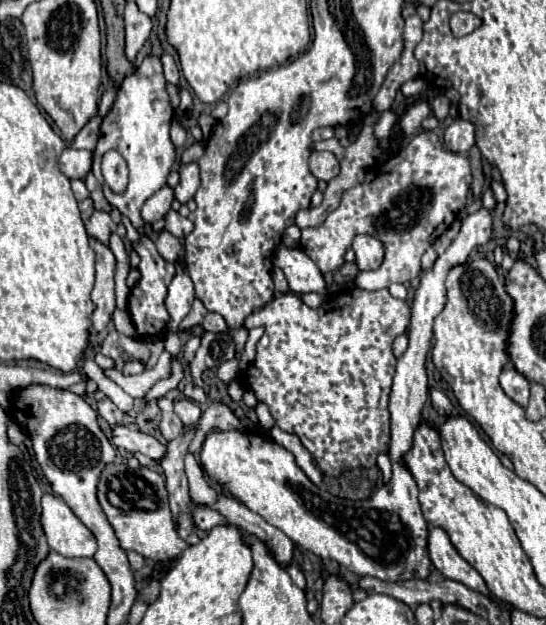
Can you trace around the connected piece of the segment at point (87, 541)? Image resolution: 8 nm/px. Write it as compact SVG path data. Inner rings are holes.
M43 494L41 506L43 506L41 526L51 550L71 558L75 556L91 558L95 554L97 550L95 536L59 496Z

